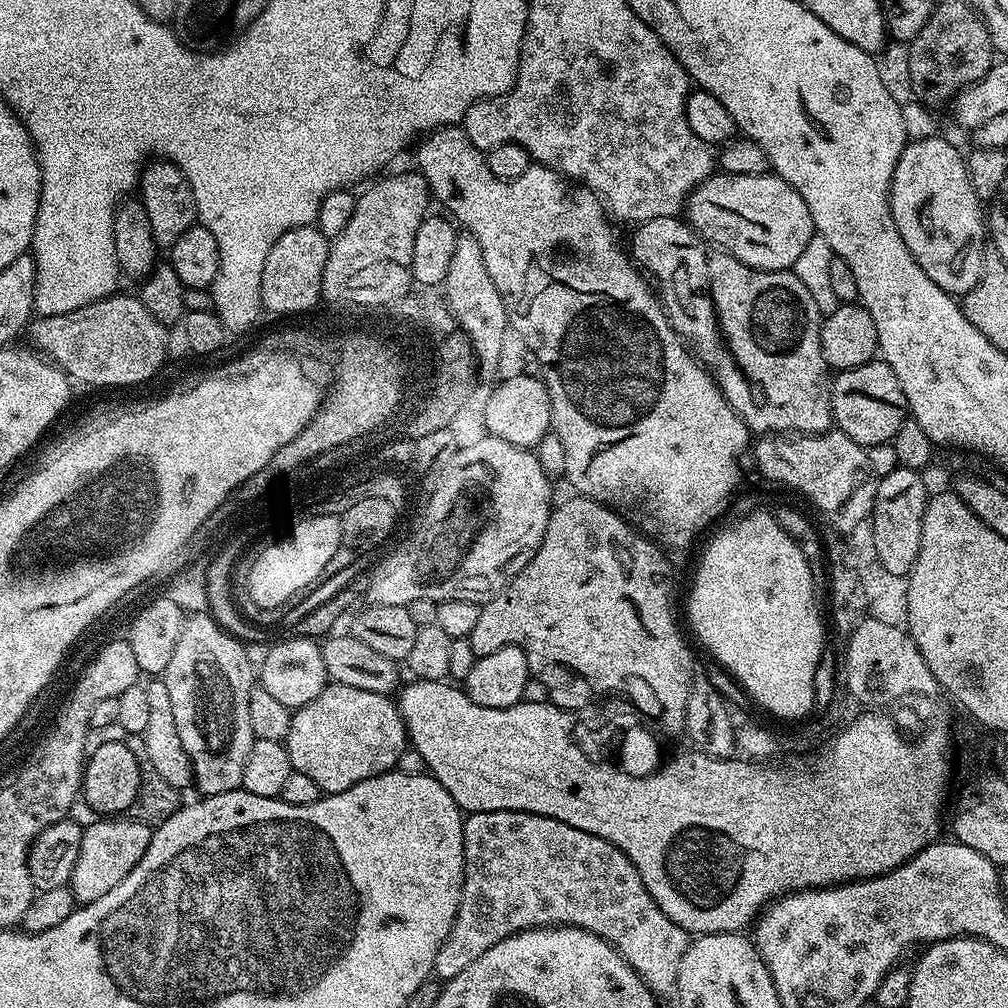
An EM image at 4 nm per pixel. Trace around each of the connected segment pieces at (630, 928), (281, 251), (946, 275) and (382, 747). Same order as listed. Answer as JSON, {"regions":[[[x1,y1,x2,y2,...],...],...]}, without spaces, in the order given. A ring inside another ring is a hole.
{"regions":[[[469,812,464,816,464,885,454,926,434,958,433,973,441,981,453,980,470,962,482,958,490,946,531,928,567,926,600,936,657,994,671,993,676,987,678,966,690,943,689,933,670,922,650,898,638,870,618,846,606,838,586,834,566,822,529,812]],[[315,226,292,228,266,254,266,266,262,266,262,290,260,291,260,307,265,313,273,312,276,316,292,316,295,312,308,312,319,300,324,291,324,271,330,242]],[[937,134,916,138,904,145,904,153,898,158,898,166,892,175,888,201,894,214,894,226,898,226,898,234,902,242,906,242,910,254,914,254,918,266,922,266,922,270,926,270,926,274,930,274,930,278,942,286,942,290,962,298,980,281,980,275,984,272,986,208,978,194,974,194,974,186,970,186,965,153,960,153,942,136]],[[329,683,314,702,292,712,286,743,293,772,307,774,318,782,321,793,331,794,345,792,366,778,393,771,409,739,392,696]]]}

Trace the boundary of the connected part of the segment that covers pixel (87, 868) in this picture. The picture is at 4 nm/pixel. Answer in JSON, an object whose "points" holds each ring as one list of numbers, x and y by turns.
{"points":[[96,818,84,828,82,850,74,862,70,887,77,905,89,904,107,894,138,866,152,841,153,829,147,823,129,818]]}

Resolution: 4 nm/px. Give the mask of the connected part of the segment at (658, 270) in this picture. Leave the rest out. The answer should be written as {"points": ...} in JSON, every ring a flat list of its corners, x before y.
{"points":[[680,216,645,220,637,223,635,228,636,233,632,236,630,255,636,267,647,273,654,281,655,287,658,289,660,303,664,306,664,313,667,314,673,330,687,341,696,359,712,373,712,378,722,390,726,402,742,417,749,433,816,436,820,432,829,431,834,424,832,419,832,385,830,383,830,369,822,354,822,342,820,341,822,314,818,310,814,298,810,298,810,290,806,290,806,286,802,286,802,282,798,282,795,271,771,272,770,270,758,270,746,266,738,258,734,258,729,252,725,252,723,248,702,242,699,234,692,229,687,219]]}

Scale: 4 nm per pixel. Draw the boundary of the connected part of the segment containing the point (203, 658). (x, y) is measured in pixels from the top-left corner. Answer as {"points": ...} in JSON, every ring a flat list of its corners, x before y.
{"points":[[207,611,193,612,185,619,184,629,180,631,178,642,174,646,174,654,170,654,170,662,162,674,166,691,170,694,170,710,174,710,174,726,178,730,178,738,188,755,188,762,192,766,194,788,200,791,201,797,217,796,223,792,235,792,240,788,242,782,242,766,246,766,246,757,250,755,250,746,254,739,250,730,250,694,254,687,254,660,252,664,247,650,249,649,240,640,228,633,226,629,220,628,218,622]]}

